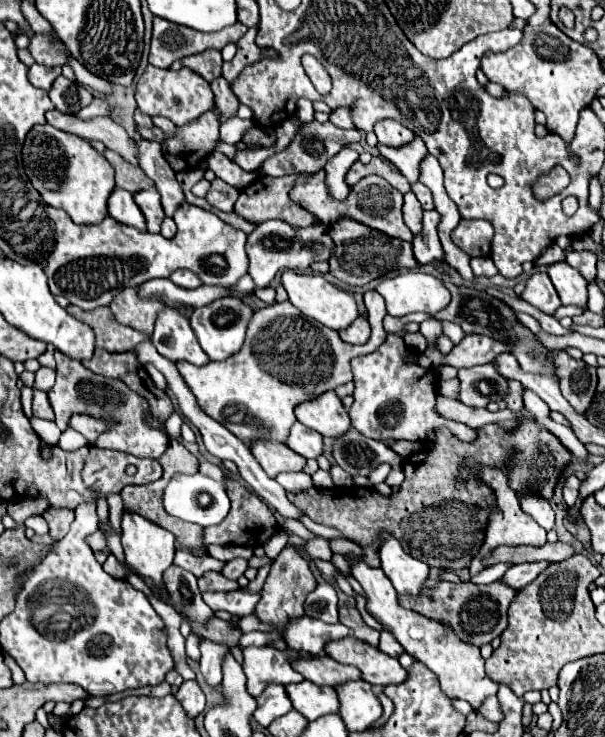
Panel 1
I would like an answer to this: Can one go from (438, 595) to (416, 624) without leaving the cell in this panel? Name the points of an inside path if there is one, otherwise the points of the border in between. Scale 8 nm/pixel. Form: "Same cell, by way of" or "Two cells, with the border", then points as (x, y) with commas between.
Two cells, with the border (399, 602), (404, 609), (418, 612), (449, 627)

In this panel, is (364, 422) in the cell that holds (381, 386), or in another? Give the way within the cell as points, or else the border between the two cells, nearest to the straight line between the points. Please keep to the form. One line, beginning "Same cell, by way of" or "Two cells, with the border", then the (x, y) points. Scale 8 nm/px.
Same cell, by way of (371, 404)

